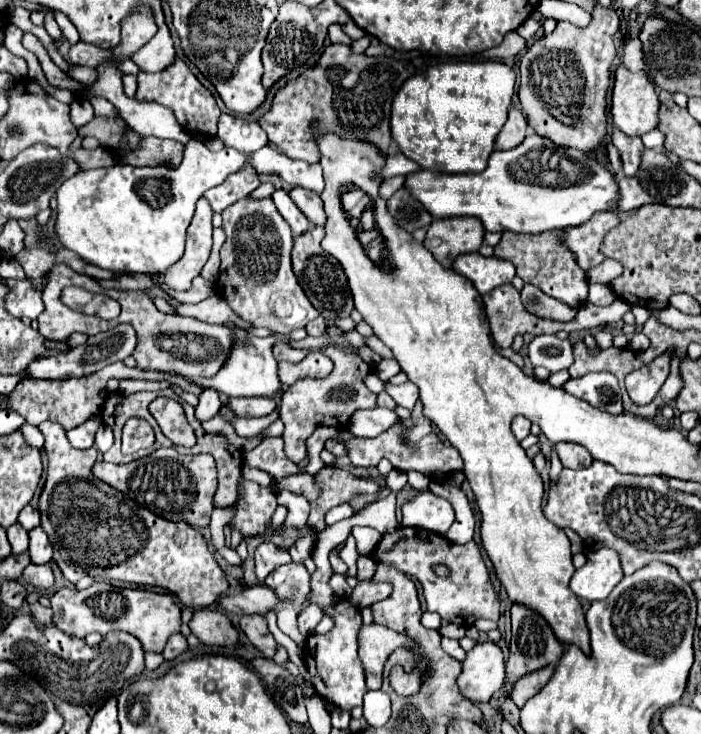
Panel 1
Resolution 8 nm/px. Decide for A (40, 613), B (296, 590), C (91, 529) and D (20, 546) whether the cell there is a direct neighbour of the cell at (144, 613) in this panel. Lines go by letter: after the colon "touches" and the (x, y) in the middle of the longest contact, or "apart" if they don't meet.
A: touches (53, 615)
B: apart
C: touches (176, 600)
D: apart

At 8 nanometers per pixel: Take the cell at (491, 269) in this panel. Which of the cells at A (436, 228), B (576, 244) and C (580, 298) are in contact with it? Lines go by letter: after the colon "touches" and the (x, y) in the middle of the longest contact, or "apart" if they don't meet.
A: touches (460, 255)
B: apart
C: touches (509, 260)

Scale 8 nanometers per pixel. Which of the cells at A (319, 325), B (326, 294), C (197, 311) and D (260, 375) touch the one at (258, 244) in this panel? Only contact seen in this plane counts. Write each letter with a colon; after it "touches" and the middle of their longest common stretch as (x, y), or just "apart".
A: touches (311, 320)
B: touches (295, 273)
C: touches (234, 311)
D: touches (294, 330)

